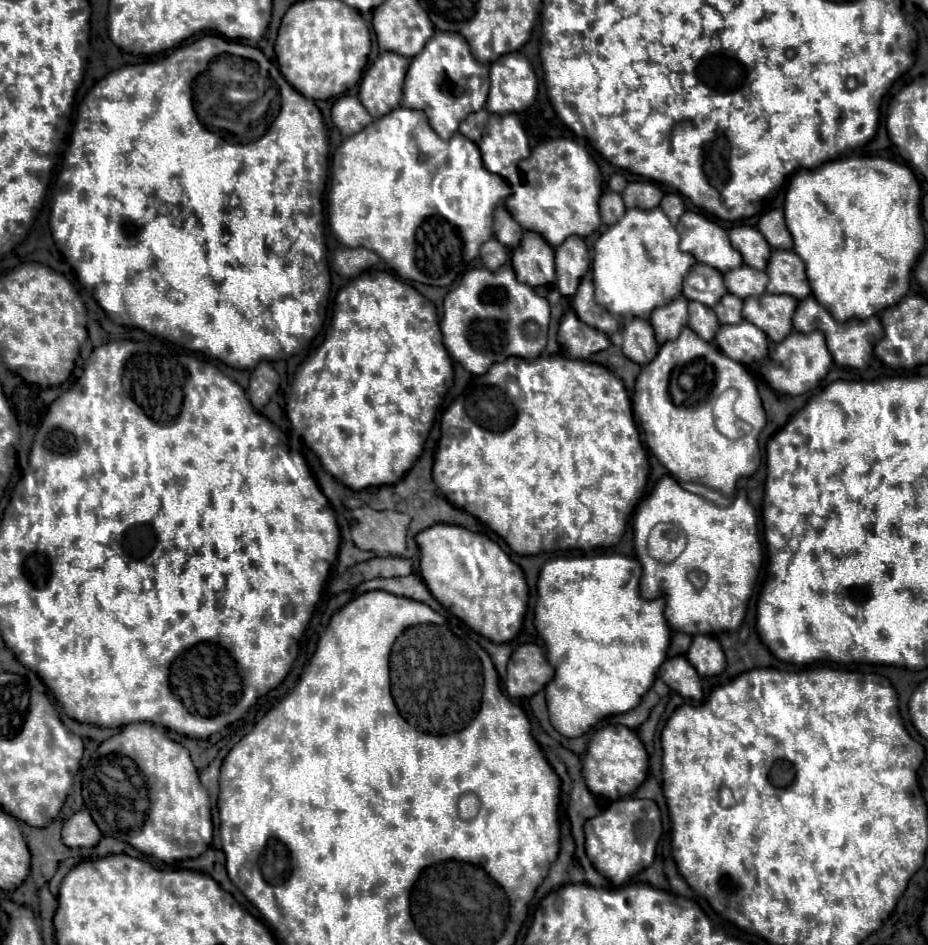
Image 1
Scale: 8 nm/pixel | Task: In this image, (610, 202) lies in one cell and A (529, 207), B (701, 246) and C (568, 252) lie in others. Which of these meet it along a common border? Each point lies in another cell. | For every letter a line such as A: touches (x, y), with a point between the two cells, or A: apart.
A: touches (599, 211)
B: apart
C: apart

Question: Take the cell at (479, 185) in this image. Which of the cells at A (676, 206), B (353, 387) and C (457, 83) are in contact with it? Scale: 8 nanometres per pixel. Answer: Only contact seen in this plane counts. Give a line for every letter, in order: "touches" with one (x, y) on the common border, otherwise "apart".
A: apart
B: touches (398, 276)
C: touches (428, 122)

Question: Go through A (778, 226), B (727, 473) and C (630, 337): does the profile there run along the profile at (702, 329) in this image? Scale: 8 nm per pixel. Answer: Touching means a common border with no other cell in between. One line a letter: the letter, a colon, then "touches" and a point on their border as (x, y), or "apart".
A: apart
B: touches (699, 335)
C: apart

